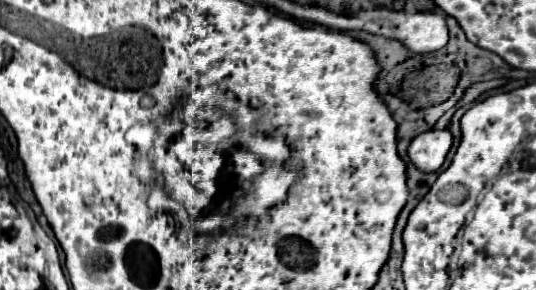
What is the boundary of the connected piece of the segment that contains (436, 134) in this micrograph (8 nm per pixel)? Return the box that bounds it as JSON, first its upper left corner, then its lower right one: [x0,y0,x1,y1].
[408,128,452,172]

